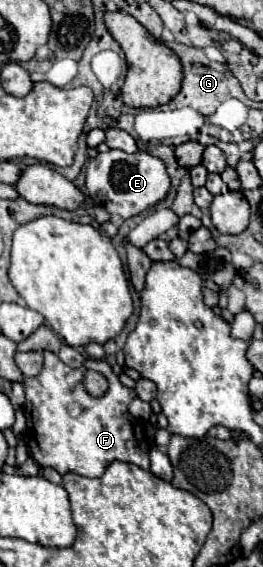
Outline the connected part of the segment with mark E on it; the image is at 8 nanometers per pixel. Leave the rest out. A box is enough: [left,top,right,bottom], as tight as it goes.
[87,149,171,219]

